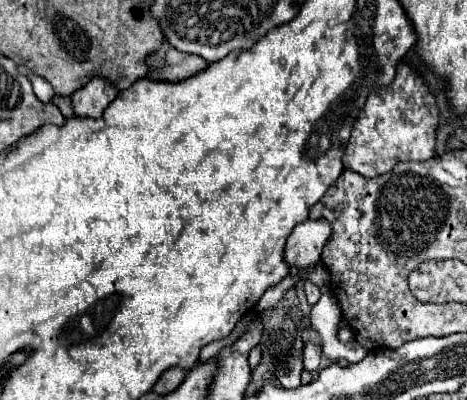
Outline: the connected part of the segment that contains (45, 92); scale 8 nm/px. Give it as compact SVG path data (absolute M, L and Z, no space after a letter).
M18 66L17 70L25 75L31 82L32 86L34 86L34 94L42 100L42 102L52 102L52 98L54 98L54 88L44 80L44 78L40 78L40 76L36 76L30 69L25 66Z

